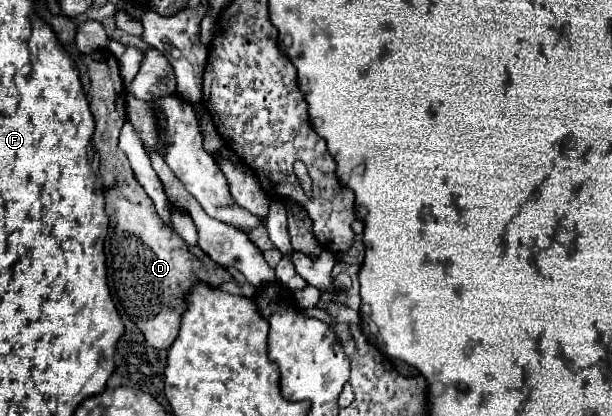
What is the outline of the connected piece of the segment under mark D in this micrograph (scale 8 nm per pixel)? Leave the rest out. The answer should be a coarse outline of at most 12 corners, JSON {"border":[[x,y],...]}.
{"border":[[91,55],[93,145],[115,295],[155,349],[199,279],[231,281],[155,211],[117,147],[119,63]]}

